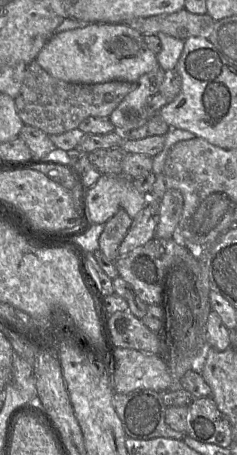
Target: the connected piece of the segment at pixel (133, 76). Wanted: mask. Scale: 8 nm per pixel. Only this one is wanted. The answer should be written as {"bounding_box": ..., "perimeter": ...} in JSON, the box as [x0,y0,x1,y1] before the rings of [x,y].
{"bounding_box":[35,23,159,84],"perimeter":[[[90,23],[55,32],[35,60],[52,77],[79,84],[135,83],[140,76],[159,66],[157,54],[147,47],[141,33],[125,24],[111,23]]]}

